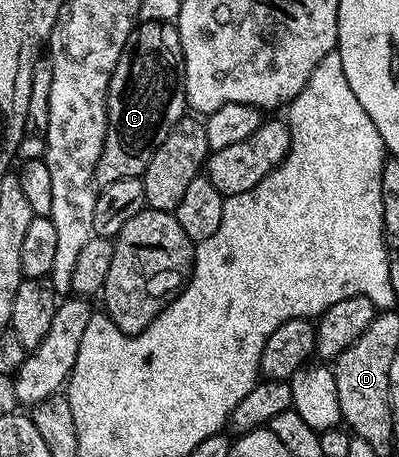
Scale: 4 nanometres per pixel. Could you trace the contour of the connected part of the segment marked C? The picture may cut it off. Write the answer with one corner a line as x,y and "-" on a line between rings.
143,21
132,29
107,88
107,134
97,159
95,181
100,186
126,177
142,177
153,151
185,116
183,48
178,28
165,21

